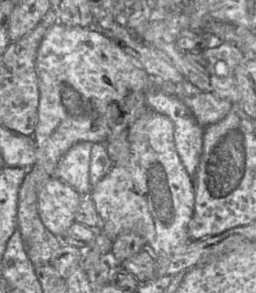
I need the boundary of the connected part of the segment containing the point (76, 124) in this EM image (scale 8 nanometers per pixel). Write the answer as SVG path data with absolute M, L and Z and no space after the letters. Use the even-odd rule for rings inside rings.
M56 22L40 44L36 72L39 85L38 123L32 136L36 144L36 163L27 170L18 195L18 228L34 267L49 264L62 245L61 239L44 226L39 216L37 201L40 189L48 179L55 177L59 160L74 144L106 143L109 140L115 133L119 116L122 116L122 103L129 93L159 87L178 97L203 128L223 119L232 106L229 101L202 91L188 81L156 82L97 27L66 26Z

